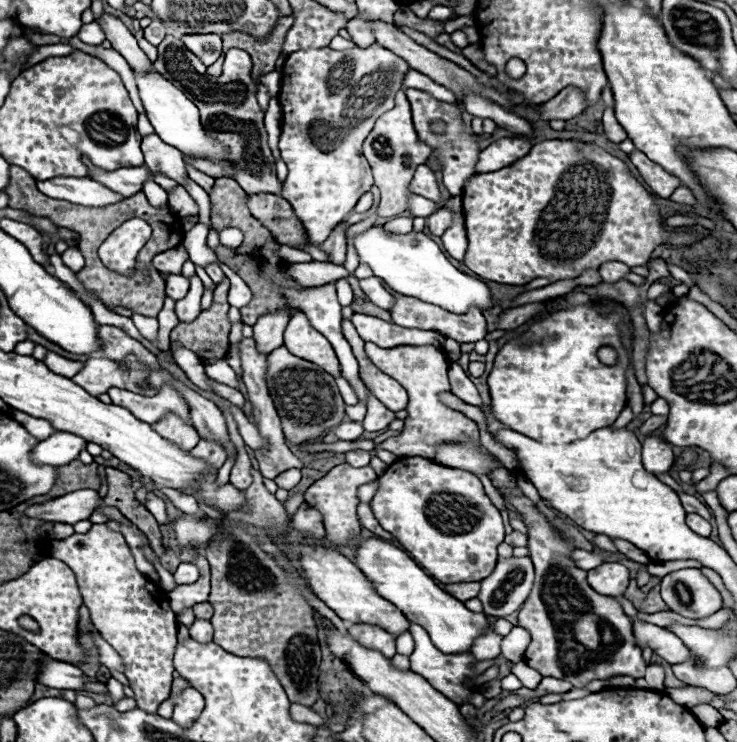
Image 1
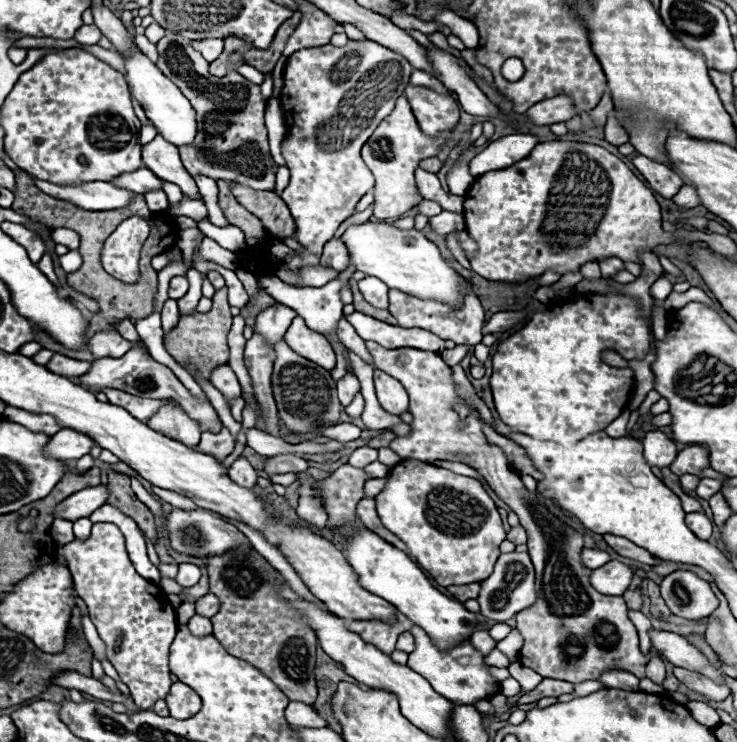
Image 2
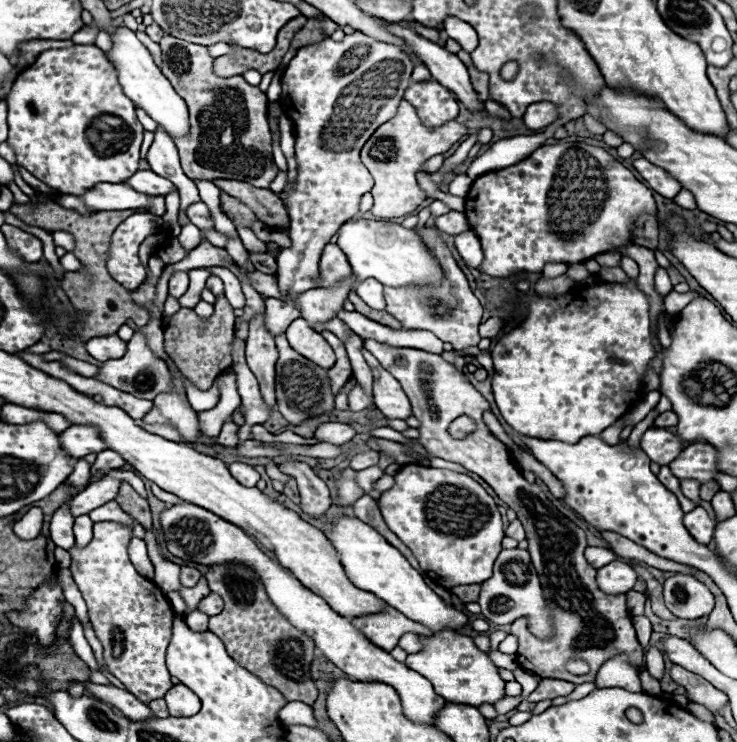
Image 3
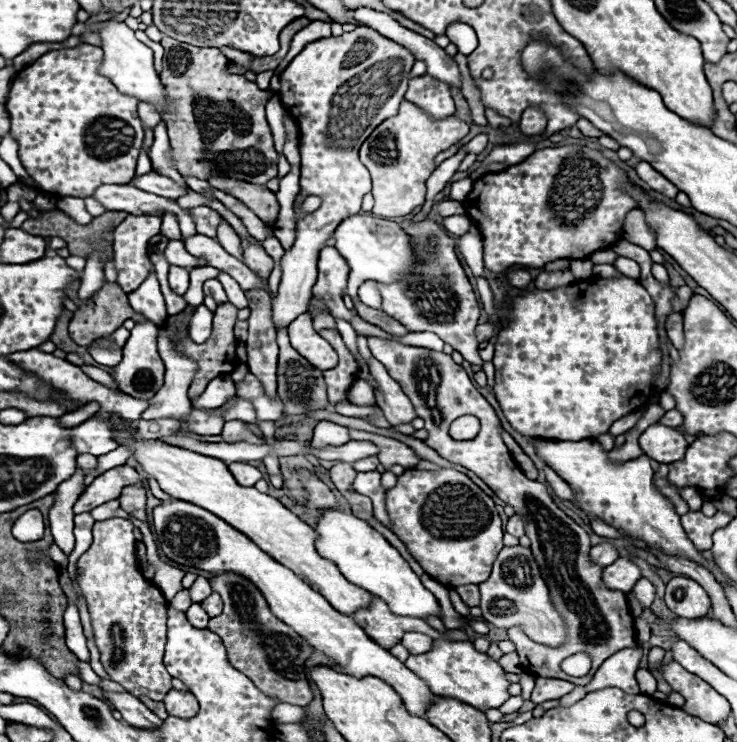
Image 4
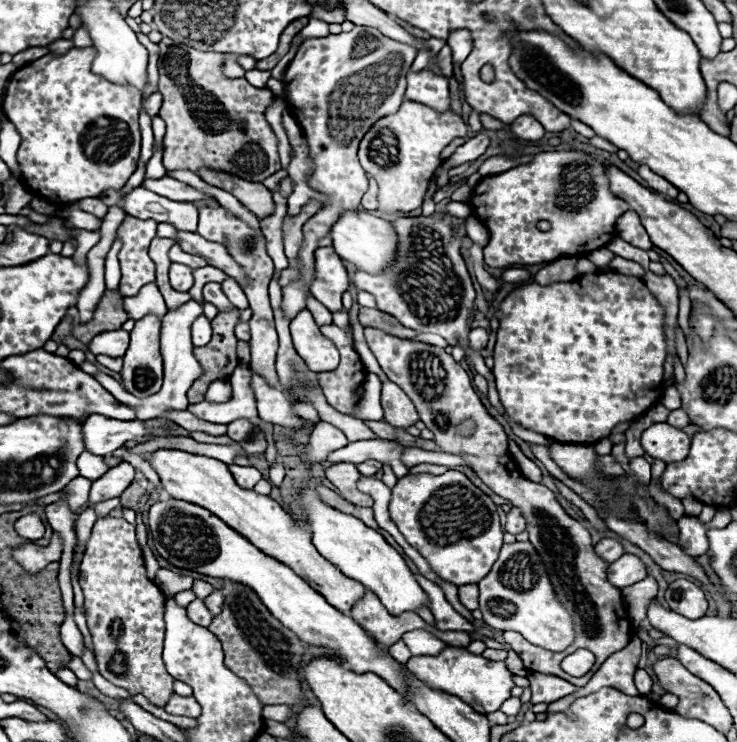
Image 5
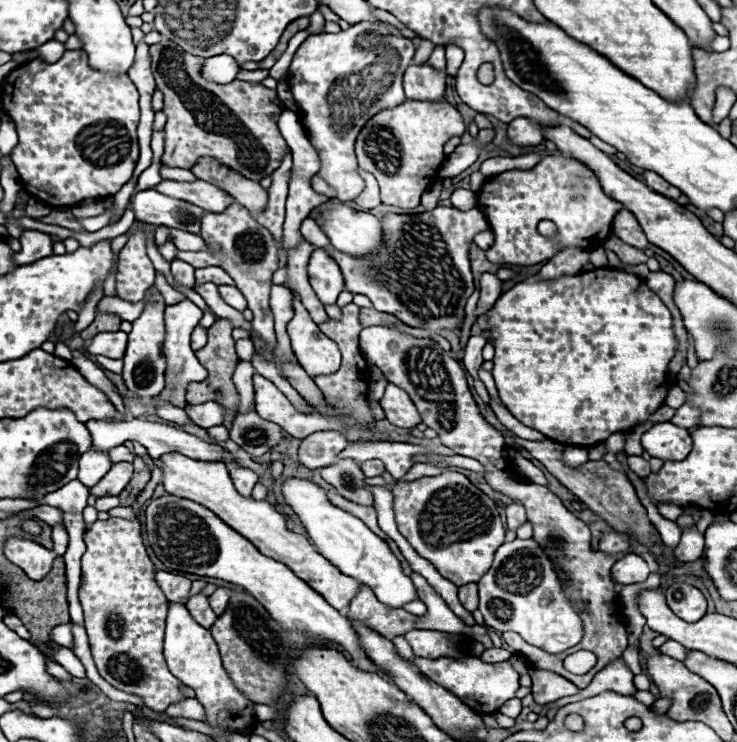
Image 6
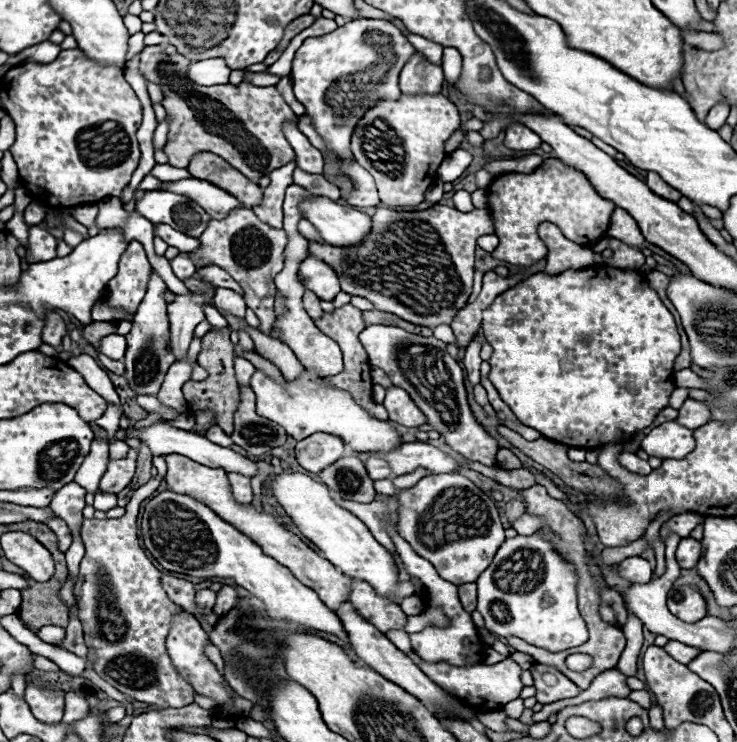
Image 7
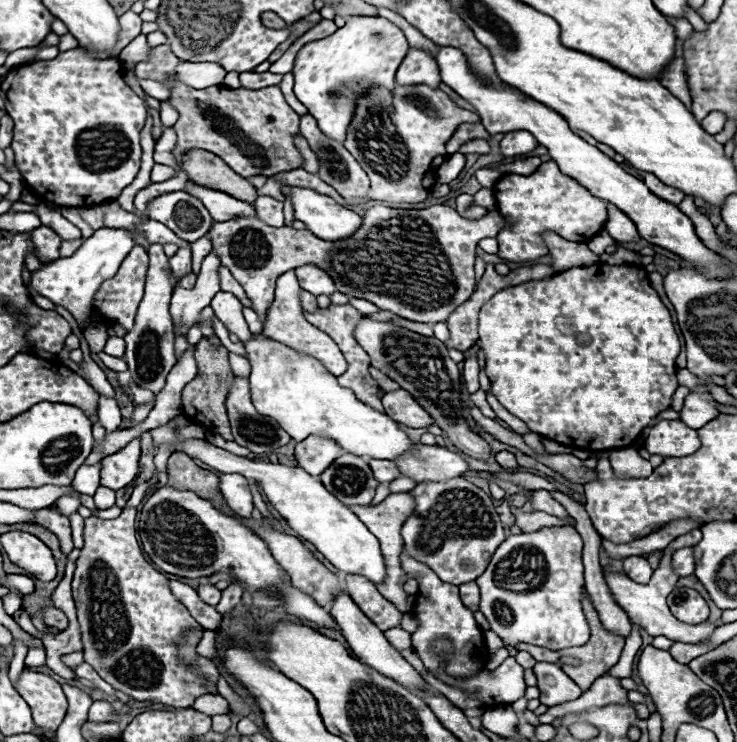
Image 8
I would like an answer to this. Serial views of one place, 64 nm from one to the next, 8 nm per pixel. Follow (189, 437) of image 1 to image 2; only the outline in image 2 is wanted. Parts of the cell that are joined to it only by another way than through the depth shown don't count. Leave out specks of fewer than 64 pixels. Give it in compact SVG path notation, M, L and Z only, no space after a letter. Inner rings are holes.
M168 402L164 404L152 418L146 422L150 428L158 432L166 432L166 436L176 438L178 442L184 442L186 446L196 446L200 442L200 426L196 420L192 420L178 404Z

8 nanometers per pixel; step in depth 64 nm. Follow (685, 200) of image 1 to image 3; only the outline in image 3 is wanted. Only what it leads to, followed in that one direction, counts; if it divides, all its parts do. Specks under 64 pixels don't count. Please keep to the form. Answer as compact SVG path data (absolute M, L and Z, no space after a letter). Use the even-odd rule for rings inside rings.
M684 188L674 197L673 201L684 209L695 209L696 202L692 193Z

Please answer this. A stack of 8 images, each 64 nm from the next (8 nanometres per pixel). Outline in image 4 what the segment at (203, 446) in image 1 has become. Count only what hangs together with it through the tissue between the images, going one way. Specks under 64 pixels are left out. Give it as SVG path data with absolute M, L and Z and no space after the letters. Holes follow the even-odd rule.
M234 420L232 424L226 424L224 426L224 432L222 432L222 438L226 442L248 442L248 444L264 444L264 440L256 434L252 434L250 426L246 422L240 422L240 420Z

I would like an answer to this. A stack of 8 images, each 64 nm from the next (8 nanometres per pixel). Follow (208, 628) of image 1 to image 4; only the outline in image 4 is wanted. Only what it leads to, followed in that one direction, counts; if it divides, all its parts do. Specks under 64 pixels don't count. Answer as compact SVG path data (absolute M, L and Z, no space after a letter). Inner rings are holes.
M194 602L194 604L186 610L186 616L188 616L188 620L190 620L196 628L206 628L206 626L208 626L208 620L210 620L210 616L208 616L206 610L200 606L200 602Z

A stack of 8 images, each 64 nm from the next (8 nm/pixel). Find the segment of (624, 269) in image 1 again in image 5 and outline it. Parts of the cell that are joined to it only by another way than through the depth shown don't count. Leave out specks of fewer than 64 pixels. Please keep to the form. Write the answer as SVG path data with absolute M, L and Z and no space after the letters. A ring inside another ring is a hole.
M600 248L600 250L592 250L586 258L588 258L590 262L594 262L598 268L606 268L608 262L614 258L614 254L612 254L608 248Z

